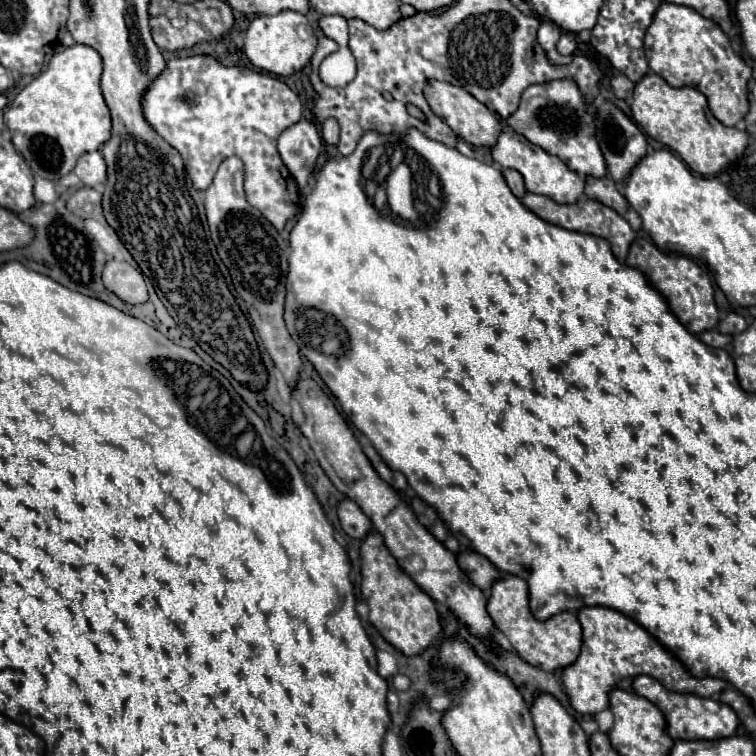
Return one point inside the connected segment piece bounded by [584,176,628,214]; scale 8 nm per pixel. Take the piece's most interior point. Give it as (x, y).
(604, 190)

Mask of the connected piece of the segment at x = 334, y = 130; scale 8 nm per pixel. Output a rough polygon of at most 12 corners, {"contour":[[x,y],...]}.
{"contour":[[336,118],[322,124],[322,136],[328,144],[338,144],[340,126]]}

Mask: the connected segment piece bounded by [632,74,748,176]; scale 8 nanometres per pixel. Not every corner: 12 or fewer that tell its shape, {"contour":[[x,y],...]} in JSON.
{"contour":[[646,74],[632,118],[702,176],[738,160],[748,132],[708,120],[706,96]]}

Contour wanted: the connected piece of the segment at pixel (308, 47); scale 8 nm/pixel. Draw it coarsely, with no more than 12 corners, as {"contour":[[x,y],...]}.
{"contour":[[282,10],[248,26],[256,68],[290,76],[310,62],[316,36],[304,14]]}

